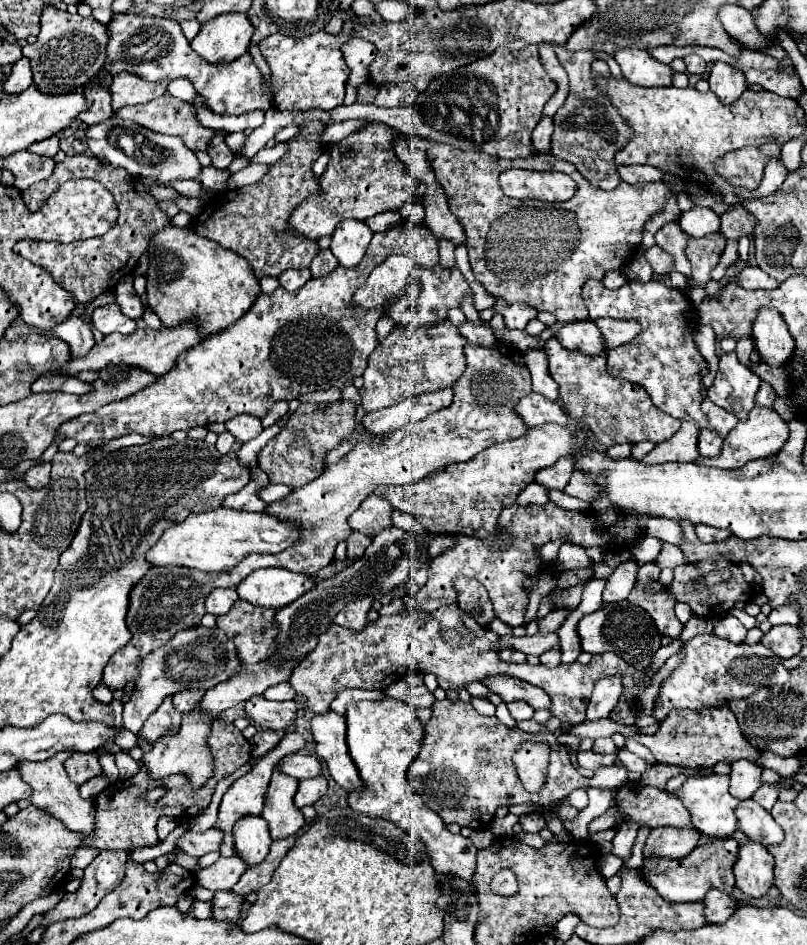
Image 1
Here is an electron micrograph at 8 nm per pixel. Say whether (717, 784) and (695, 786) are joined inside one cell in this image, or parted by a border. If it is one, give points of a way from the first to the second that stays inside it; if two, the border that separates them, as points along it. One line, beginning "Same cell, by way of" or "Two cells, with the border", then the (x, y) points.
Same cell, by way of (706, 785)

